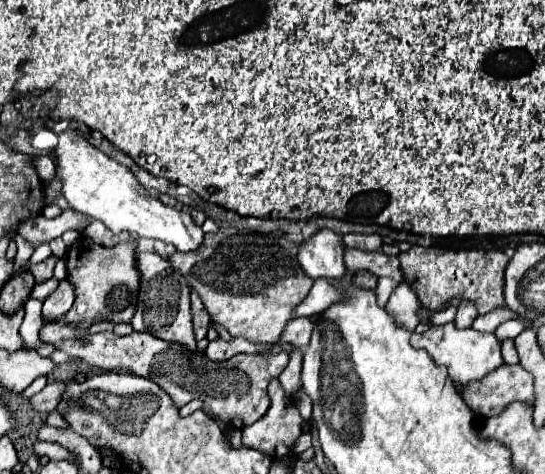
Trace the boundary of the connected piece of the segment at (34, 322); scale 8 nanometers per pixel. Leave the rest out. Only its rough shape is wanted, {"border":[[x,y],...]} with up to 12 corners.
{"border":[[26,298],[26,318],[20,326],[26,348],[38,350],[42,356],[56,352],[54,346],[40,346],[42,302]]}

